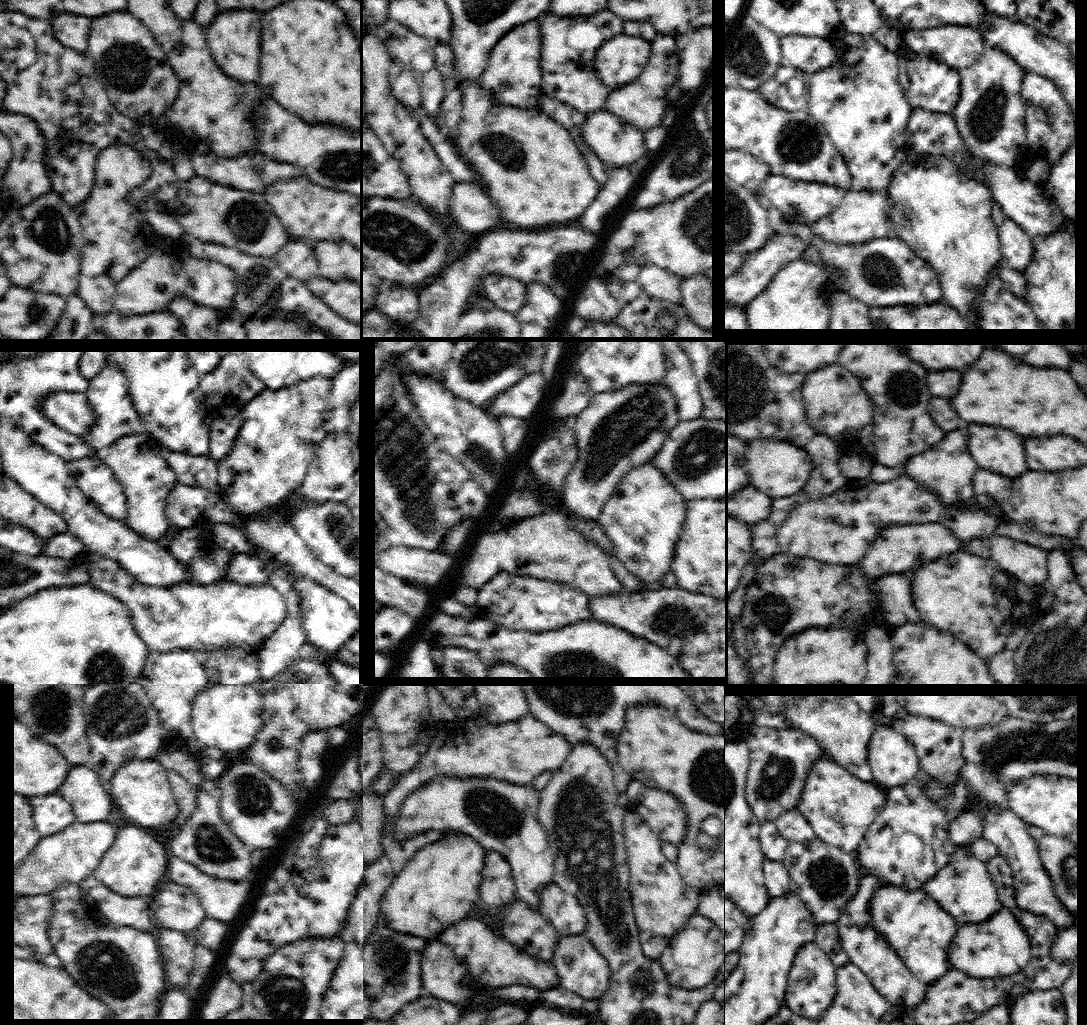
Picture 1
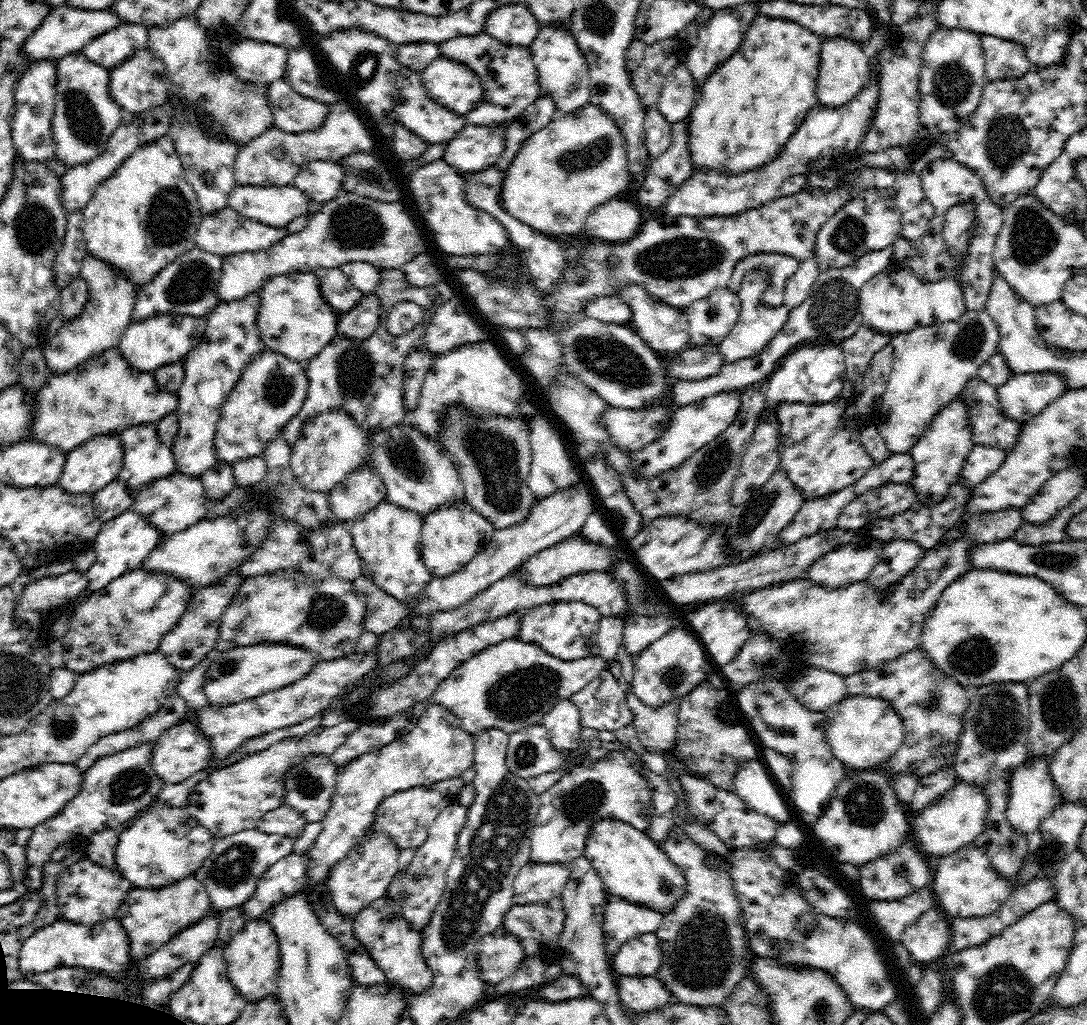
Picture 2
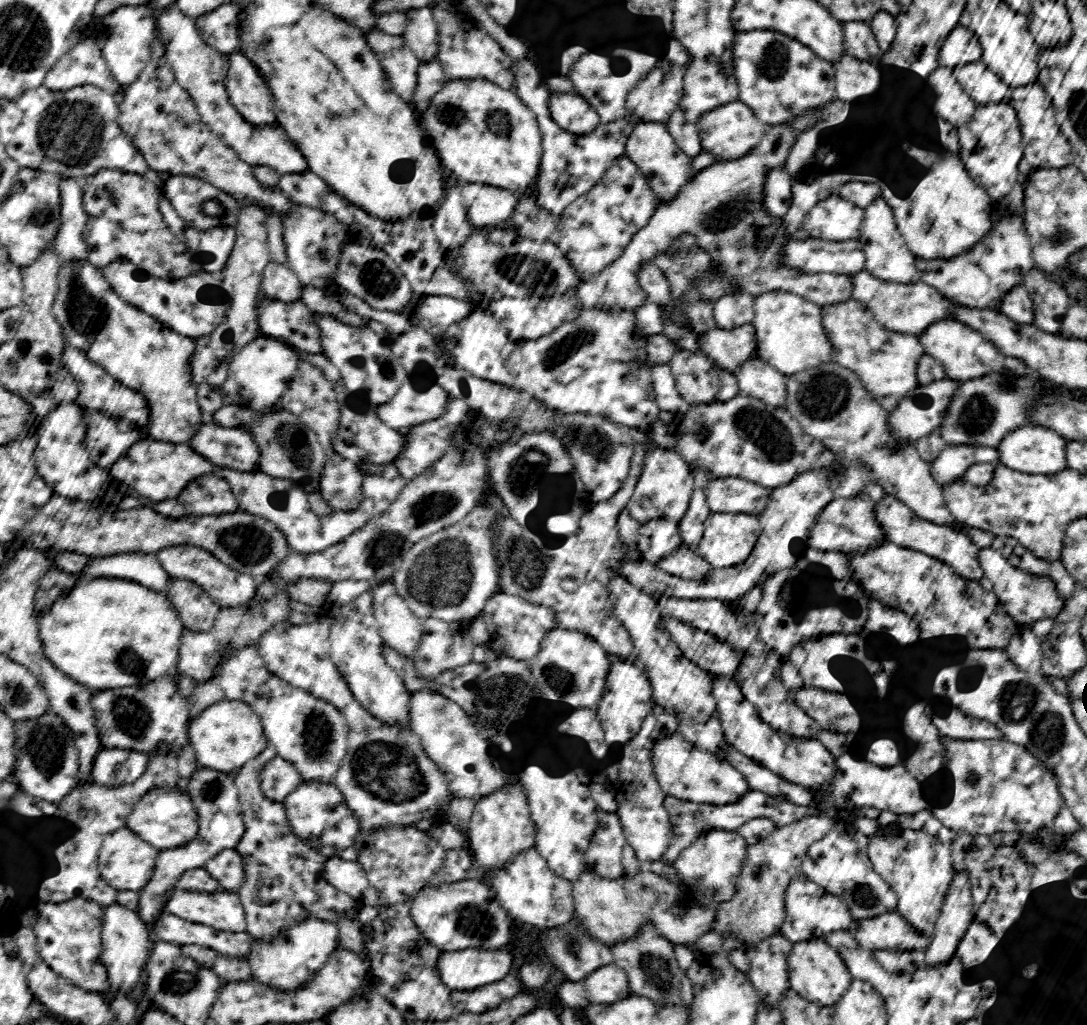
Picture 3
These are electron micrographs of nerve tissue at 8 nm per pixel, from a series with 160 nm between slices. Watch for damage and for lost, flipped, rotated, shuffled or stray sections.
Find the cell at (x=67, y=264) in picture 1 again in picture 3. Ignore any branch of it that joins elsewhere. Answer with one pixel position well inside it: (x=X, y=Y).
(x=27, y=222)

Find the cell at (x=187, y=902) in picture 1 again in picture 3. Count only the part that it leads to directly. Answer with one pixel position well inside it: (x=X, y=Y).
(x=171, y=929)

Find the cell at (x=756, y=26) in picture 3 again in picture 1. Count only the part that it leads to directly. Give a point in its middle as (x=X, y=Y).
(x=791, y=2)

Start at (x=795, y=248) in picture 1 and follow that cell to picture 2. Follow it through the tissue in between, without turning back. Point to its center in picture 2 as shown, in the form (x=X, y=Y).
(x=335, y=288)

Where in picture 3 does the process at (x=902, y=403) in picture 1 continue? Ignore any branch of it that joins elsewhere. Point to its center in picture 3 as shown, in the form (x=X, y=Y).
(x=886, y=361)

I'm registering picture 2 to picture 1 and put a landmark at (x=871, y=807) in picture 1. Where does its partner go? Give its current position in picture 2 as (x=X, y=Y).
(x=192, y=802)

